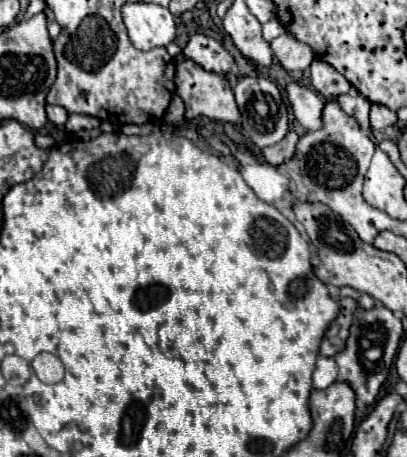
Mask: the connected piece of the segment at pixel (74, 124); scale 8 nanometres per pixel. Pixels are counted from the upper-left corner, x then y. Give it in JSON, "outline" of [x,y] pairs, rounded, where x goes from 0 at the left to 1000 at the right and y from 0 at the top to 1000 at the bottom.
{"outline":[[[179,249],[167,256],[167,278],[162,278],[162,284],[192,289],[199,287],[199,282],[214,282],[214,287],[219,287],[219,282],[233,282],[233,278],[243,278],[243,260]]]}

